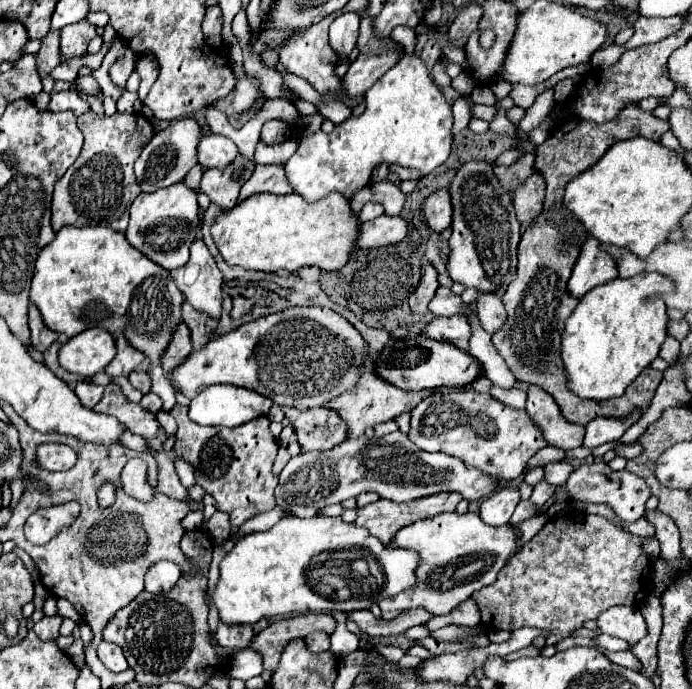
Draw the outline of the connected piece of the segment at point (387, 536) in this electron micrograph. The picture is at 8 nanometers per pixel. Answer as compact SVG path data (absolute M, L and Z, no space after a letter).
M441 492L441 494L425 496L425 498L413 500L413 502L403 502L403 504L397 504L397 502L389 502L389 500L379 498L379 500L373 502L373 504L367 504L367 506L363 506L363 508L357 508L355 526L367 528L367 530L369 530L375 538L379 538L383 544L391 544L391 540L393 540L393 536L397 534L399 528L409 526L409 524L413 524L415 520L433 518L433 516L443 514L443 512L453 512L455 506L457 506L461 500L463 500L461 494L457 494L457 492Z

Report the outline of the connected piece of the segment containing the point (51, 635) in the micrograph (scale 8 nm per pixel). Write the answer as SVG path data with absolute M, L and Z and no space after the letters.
M59 614L55 616L43 616L43 620L39 620L33 630L37 630L37 636L41 640L55 640L59 636L59 626L61 626L63 618Z

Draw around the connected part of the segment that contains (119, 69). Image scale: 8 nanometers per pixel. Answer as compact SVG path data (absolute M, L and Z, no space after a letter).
M127 48L127 52L115 60L115 64L109 68L109 76L111 80L119 86L119 88L125 88L125 82L127 78L131 76L131 72L135 70L135 58L137 54L133 54L133 50Z

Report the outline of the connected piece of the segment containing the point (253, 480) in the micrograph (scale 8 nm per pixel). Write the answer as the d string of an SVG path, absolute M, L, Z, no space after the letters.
M175 404L171 416L177 420L177 440L175 454L185 458L195 468L195 482L205 488L217 502L217 510L229 514L231 526L241 526L245 520L267 512L275 506L273 490L277 478L271 472L273 460L277 456L277 440L269 430L271 420L257 418L237 428L221 426L199 426L187 416L187 406Z

